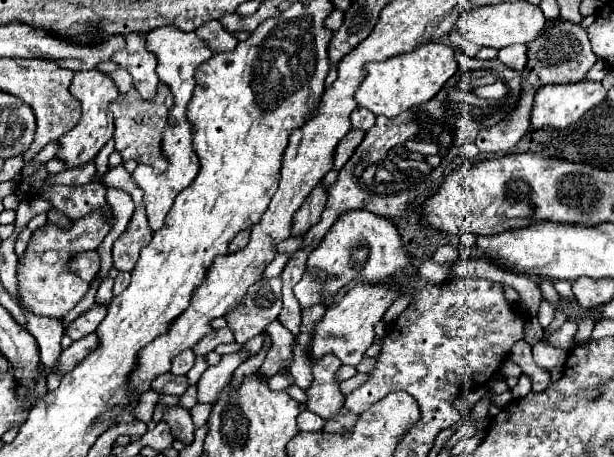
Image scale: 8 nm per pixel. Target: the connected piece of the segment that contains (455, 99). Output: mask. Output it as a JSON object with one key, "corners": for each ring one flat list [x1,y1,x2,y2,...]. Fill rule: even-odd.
{"corners":[[463,52,457,54,457,60,459,70,449,78,449,82,433,100,399,114,397,118,377,116,375,126,365,134,361,146,357,146,349,162,341,168,337,182,327,188,327,204,317,226,305,234,303,248,291,256,289,264,281,272,283,310,279,320,291,334,297,336,301,324,301,308,293,296,293,286,303,278,309,252,319,246,321,238,337,220,337,216,347,210,369,210,379,216,407,216,409,210,419,210,425,198,429,198,443,182,445,170,453,158,457,158,459,148,467,142,473,142,479,130,491,128,505,120,519,104,521,84,515,70,503,66,499,60,473,60],[495,82,503,82,507,86,507,94,495,100,475,96,479,86,489,86]]}

